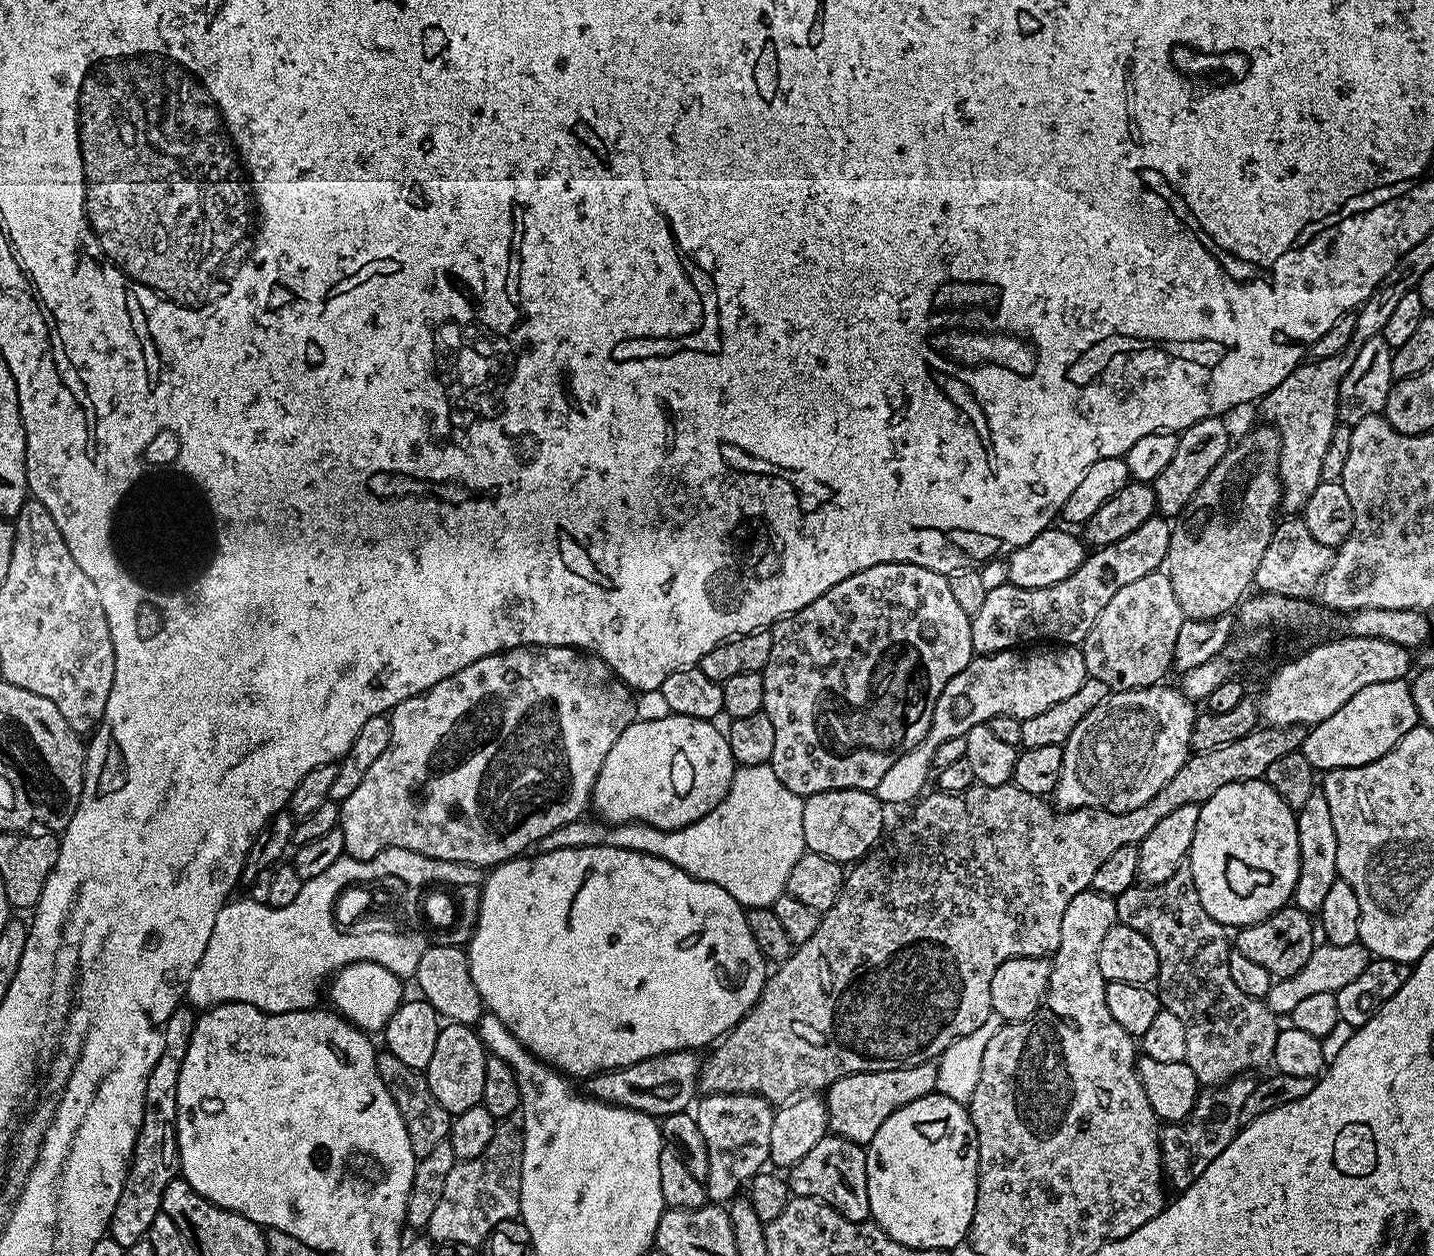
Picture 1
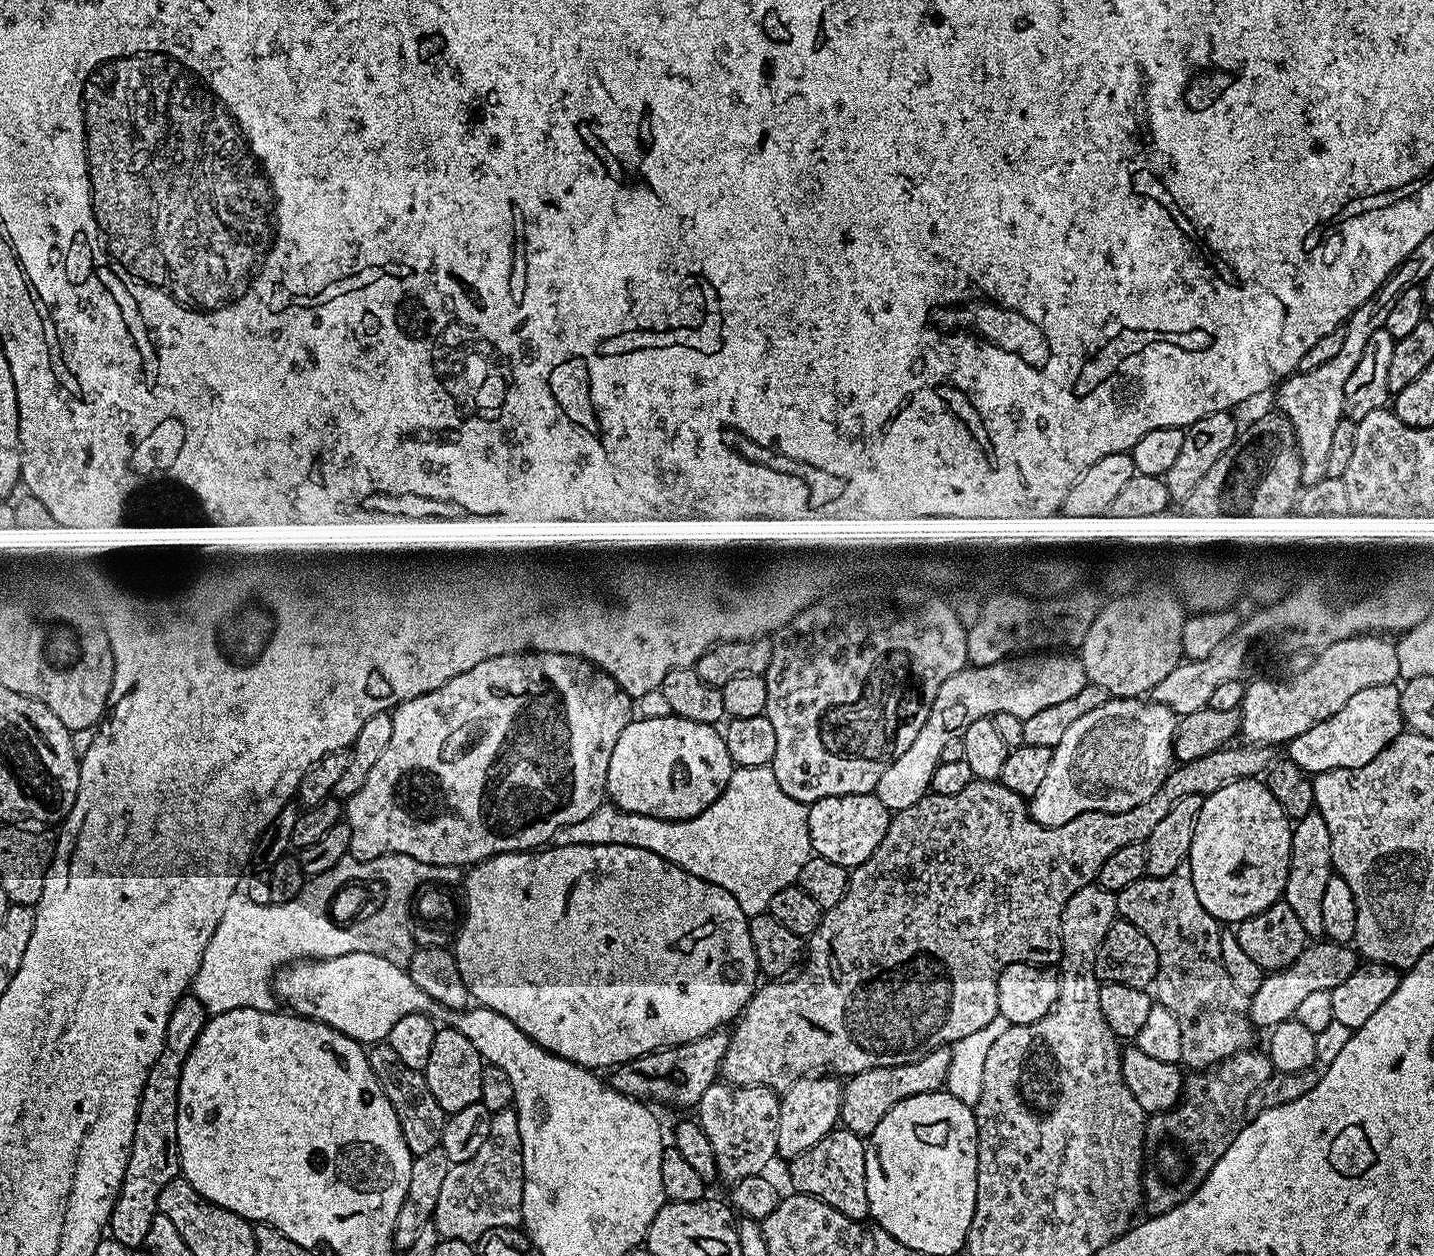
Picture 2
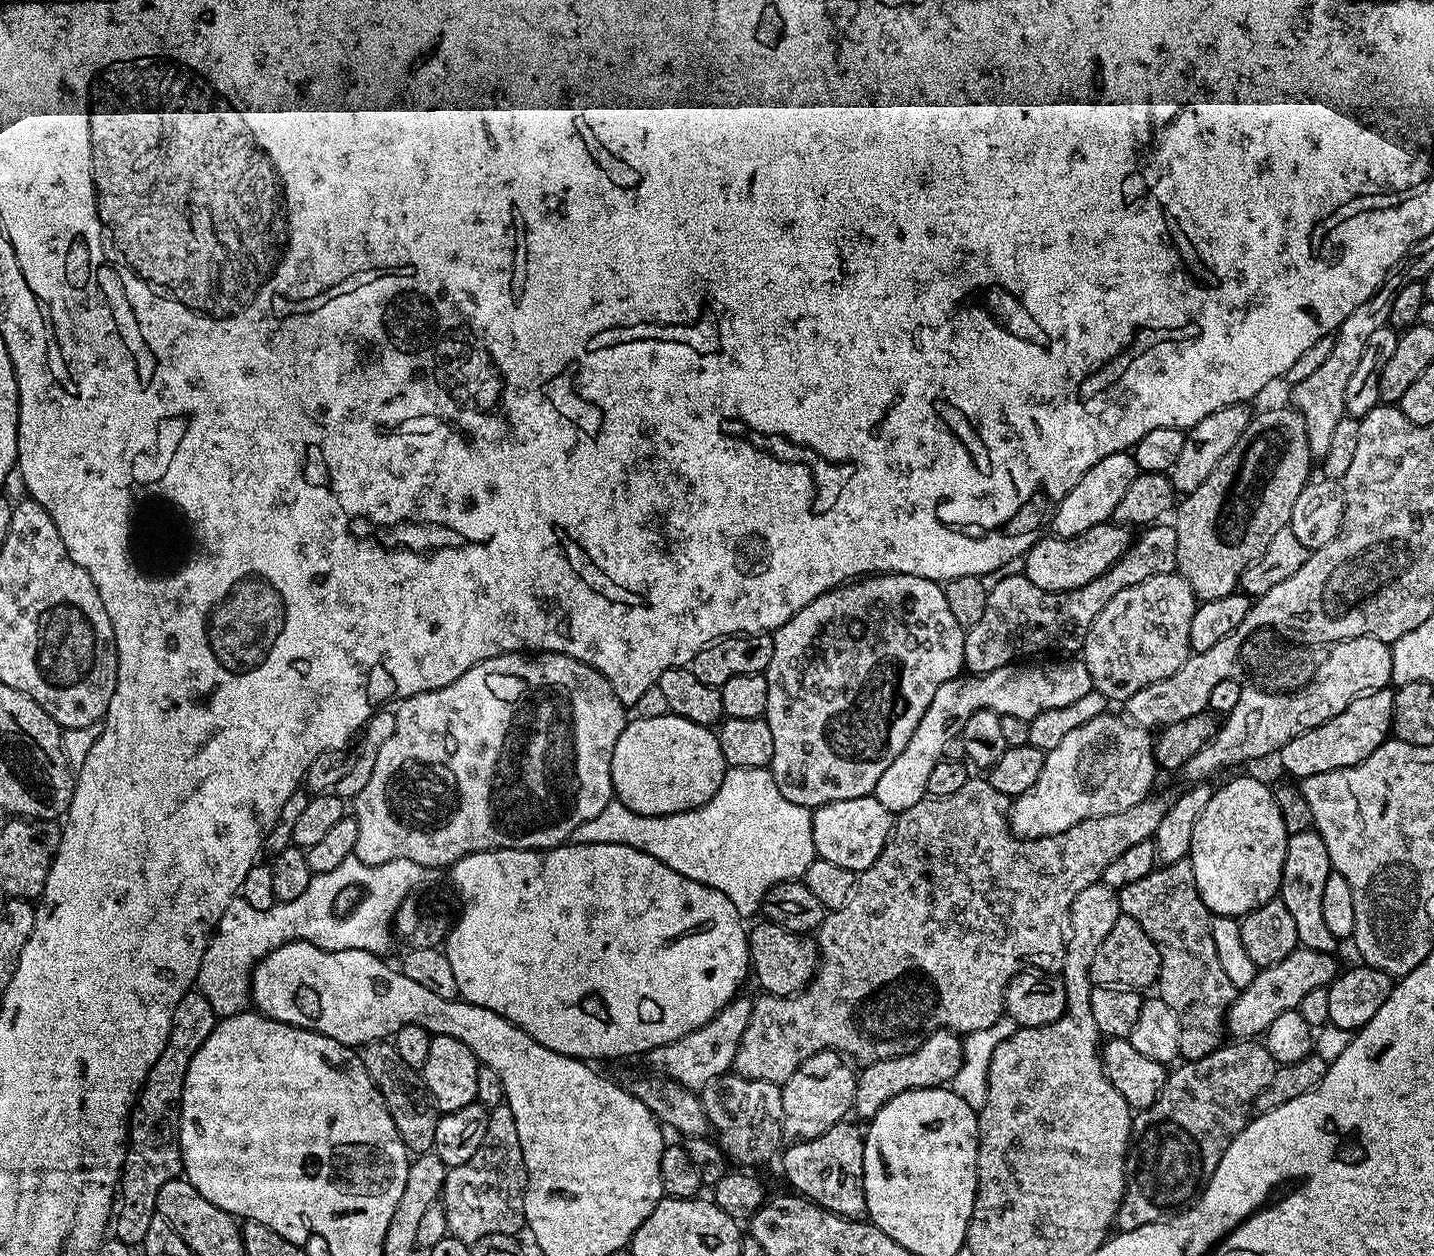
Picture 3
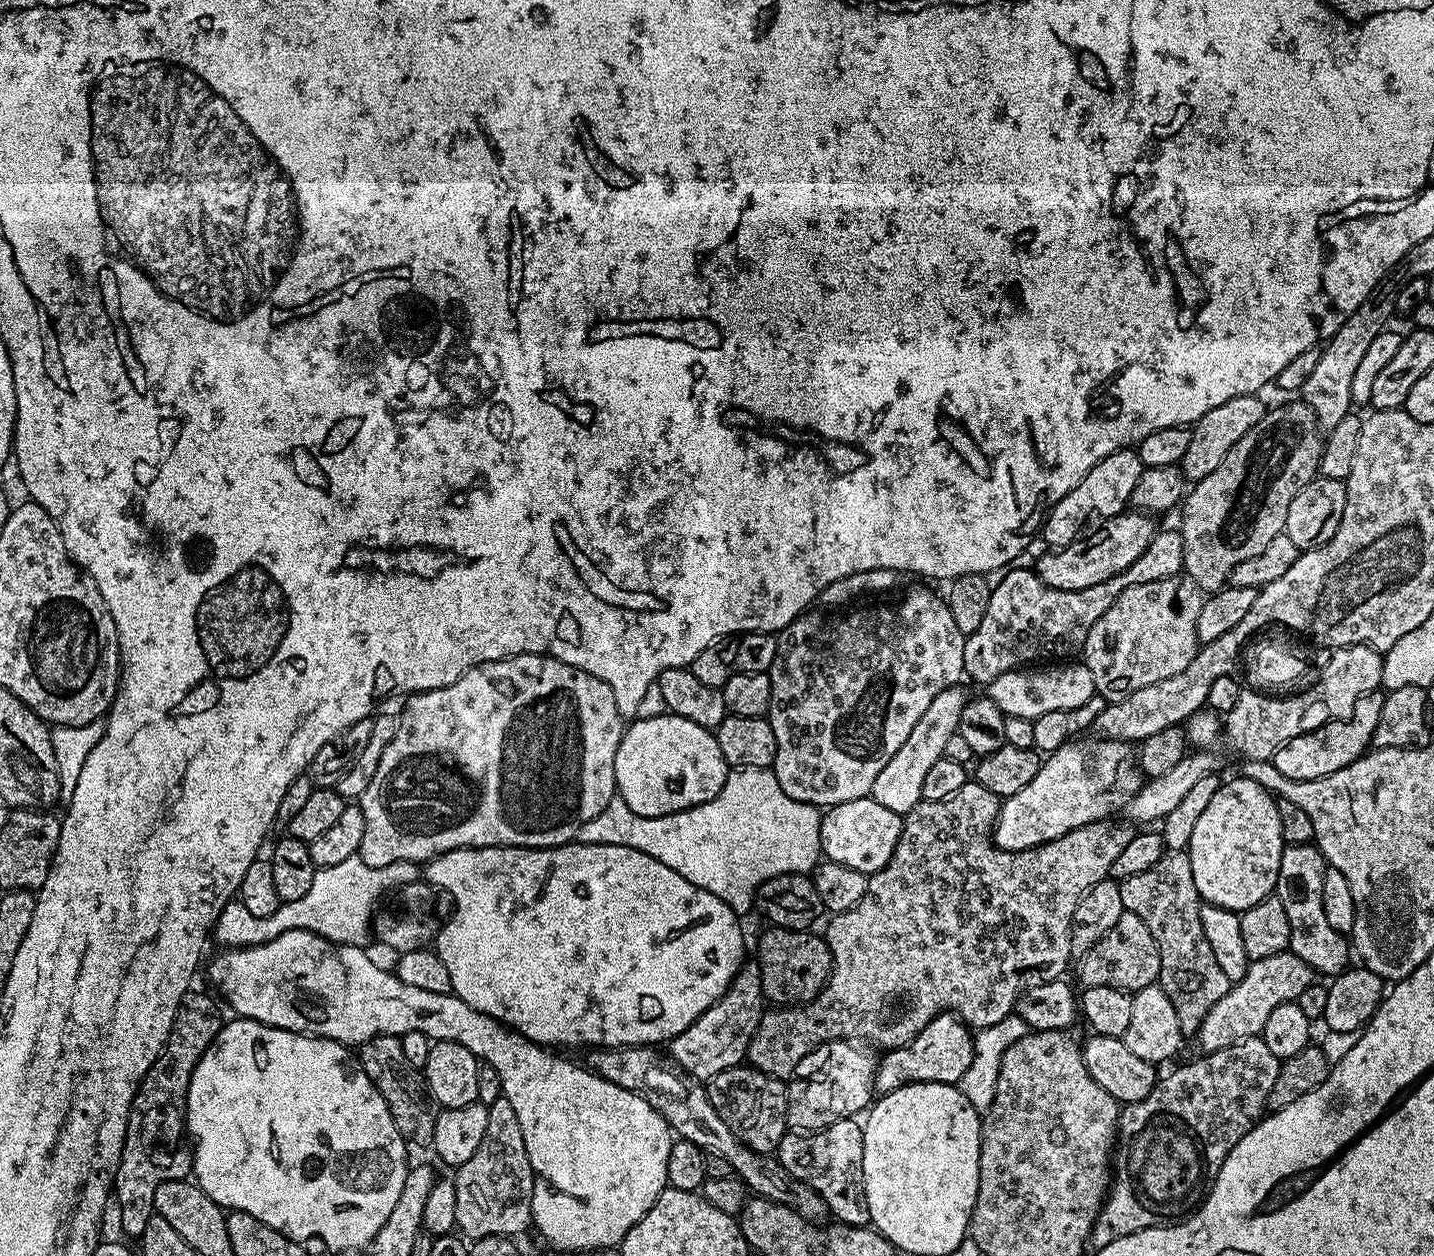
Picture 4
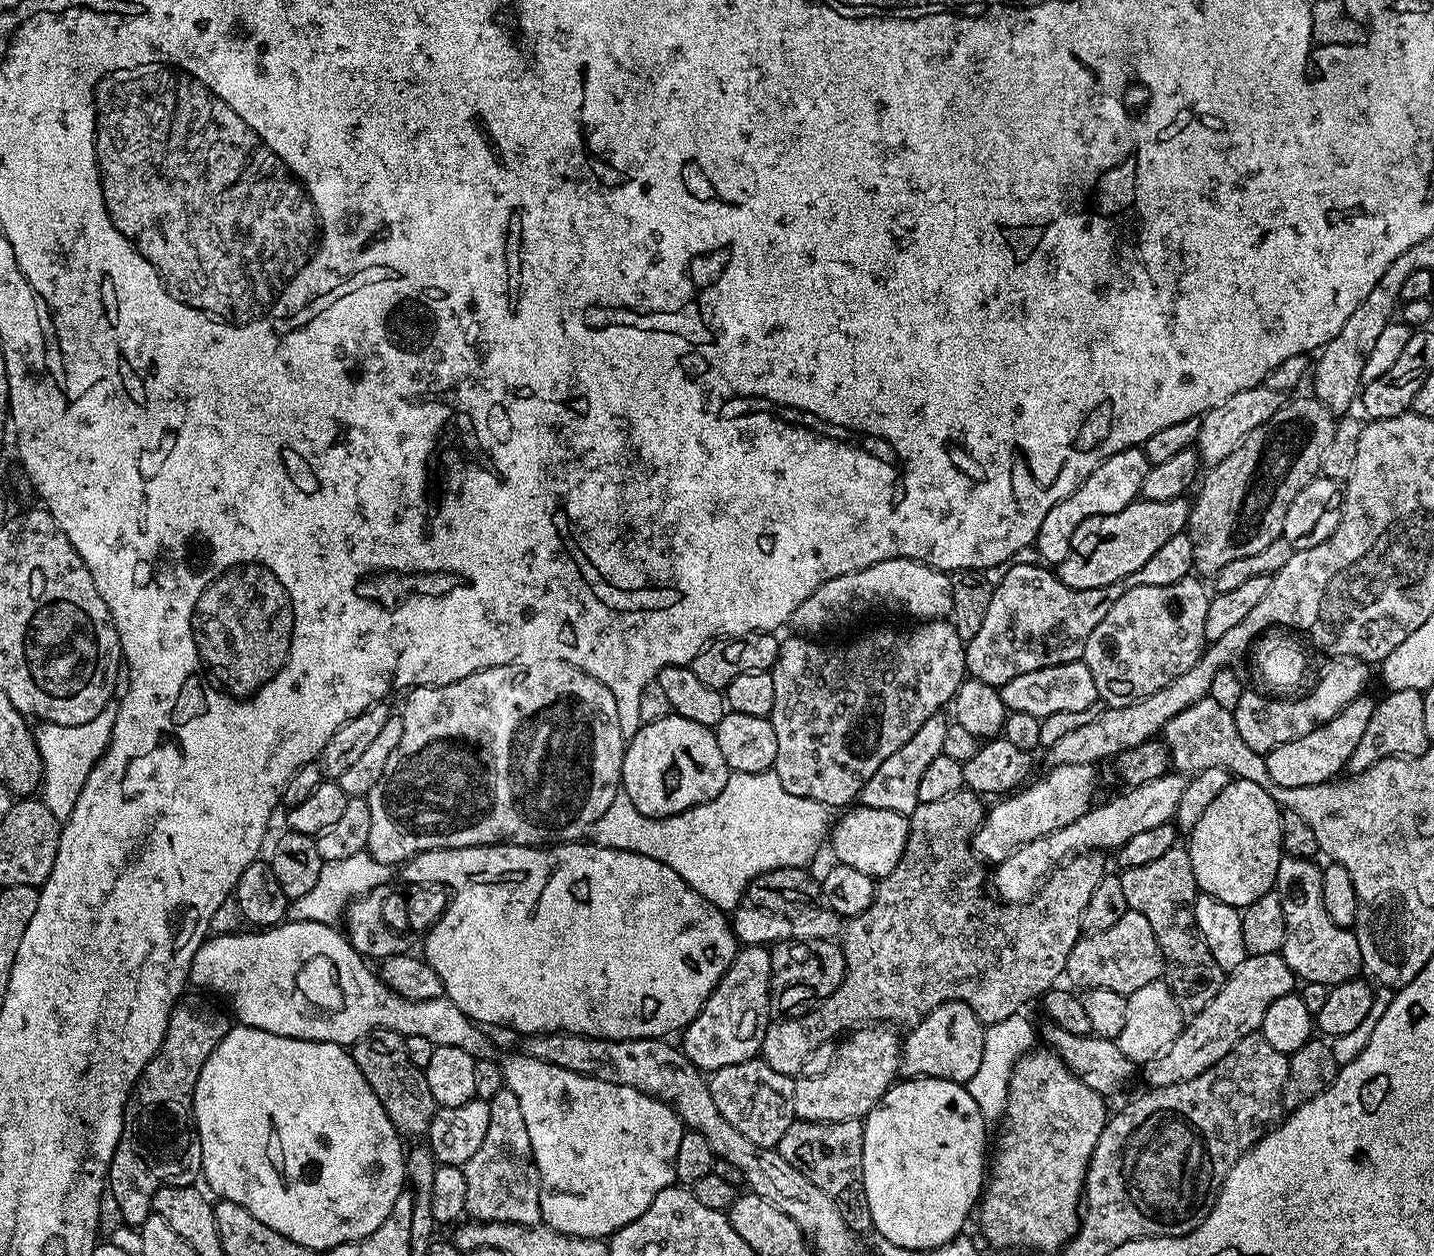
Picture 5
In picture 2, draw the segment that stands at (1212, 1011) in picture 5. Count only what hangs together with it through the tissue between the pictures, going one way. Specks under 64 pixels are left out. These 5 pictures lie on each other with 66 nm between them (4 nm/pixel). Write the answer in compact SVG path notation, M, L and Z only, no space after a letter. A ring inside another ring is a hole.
M1331 942L1309 943L1289 968L1279 968L1276 972L1267 973L1256 992L1251 993L1251 1019L1257 1025L1265 1024L1265 1026L1291 1020L1295 1017L1299 1004L1308 994L1337 988L1342 982L1346 982L1346 978L1350 978L1350 974L1354 974L1356 967L1358 956L1351 947Z

